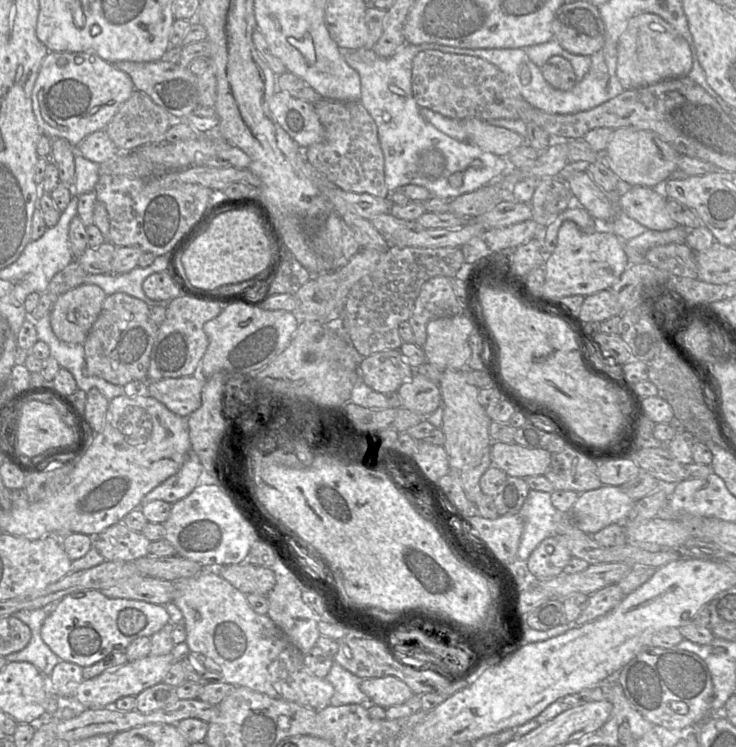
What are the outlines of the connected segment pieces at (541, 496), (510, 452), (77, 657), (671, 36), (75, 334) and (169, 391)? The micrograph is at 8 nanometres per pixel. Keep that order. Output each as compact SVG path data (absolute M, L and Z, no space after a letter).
M530 490L519 511L524 525L518 548L519 563L525 563L542 540L557 534L557 523L569 514L553 506L551 493Z
M498 441L492 442L490 454L491 466L502 469L508 476L521 478L544 475L552 455L546 448L531 449Z
M90 589L64 596L44 620L41 637L61 661L87 667L101 661L113 651L124 650L139 637L151 637L169 622L170 616L164 605L108 598L100 590Z
M653 13L633 16L619 37L616 75L624 90L662 80L686 77L692 68L688 42L664 19Z
M81 284L59 295L50 309L50 324L57 338L68 344L83 344L106 296L101 287L92 284Z
M195 374L146 382L145 392L175 414L188 417L201 405L203 385L203 378Z

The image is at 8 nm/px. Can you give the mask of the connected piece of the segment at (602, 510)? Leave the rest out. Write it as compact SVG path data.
M602 485L579 493L572 518L576 527L593 535L610 524L624 522L634 503L621 486Z

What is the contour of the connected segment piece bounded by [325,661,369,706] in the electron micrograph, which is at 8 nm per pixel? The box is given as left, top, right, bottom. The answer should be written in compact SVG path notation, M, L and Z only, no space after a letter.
M333 661L325 679L334 687L334 693L330 699L331 706L369 704L368 697L360 689L363 679L352 674L337 662Z

